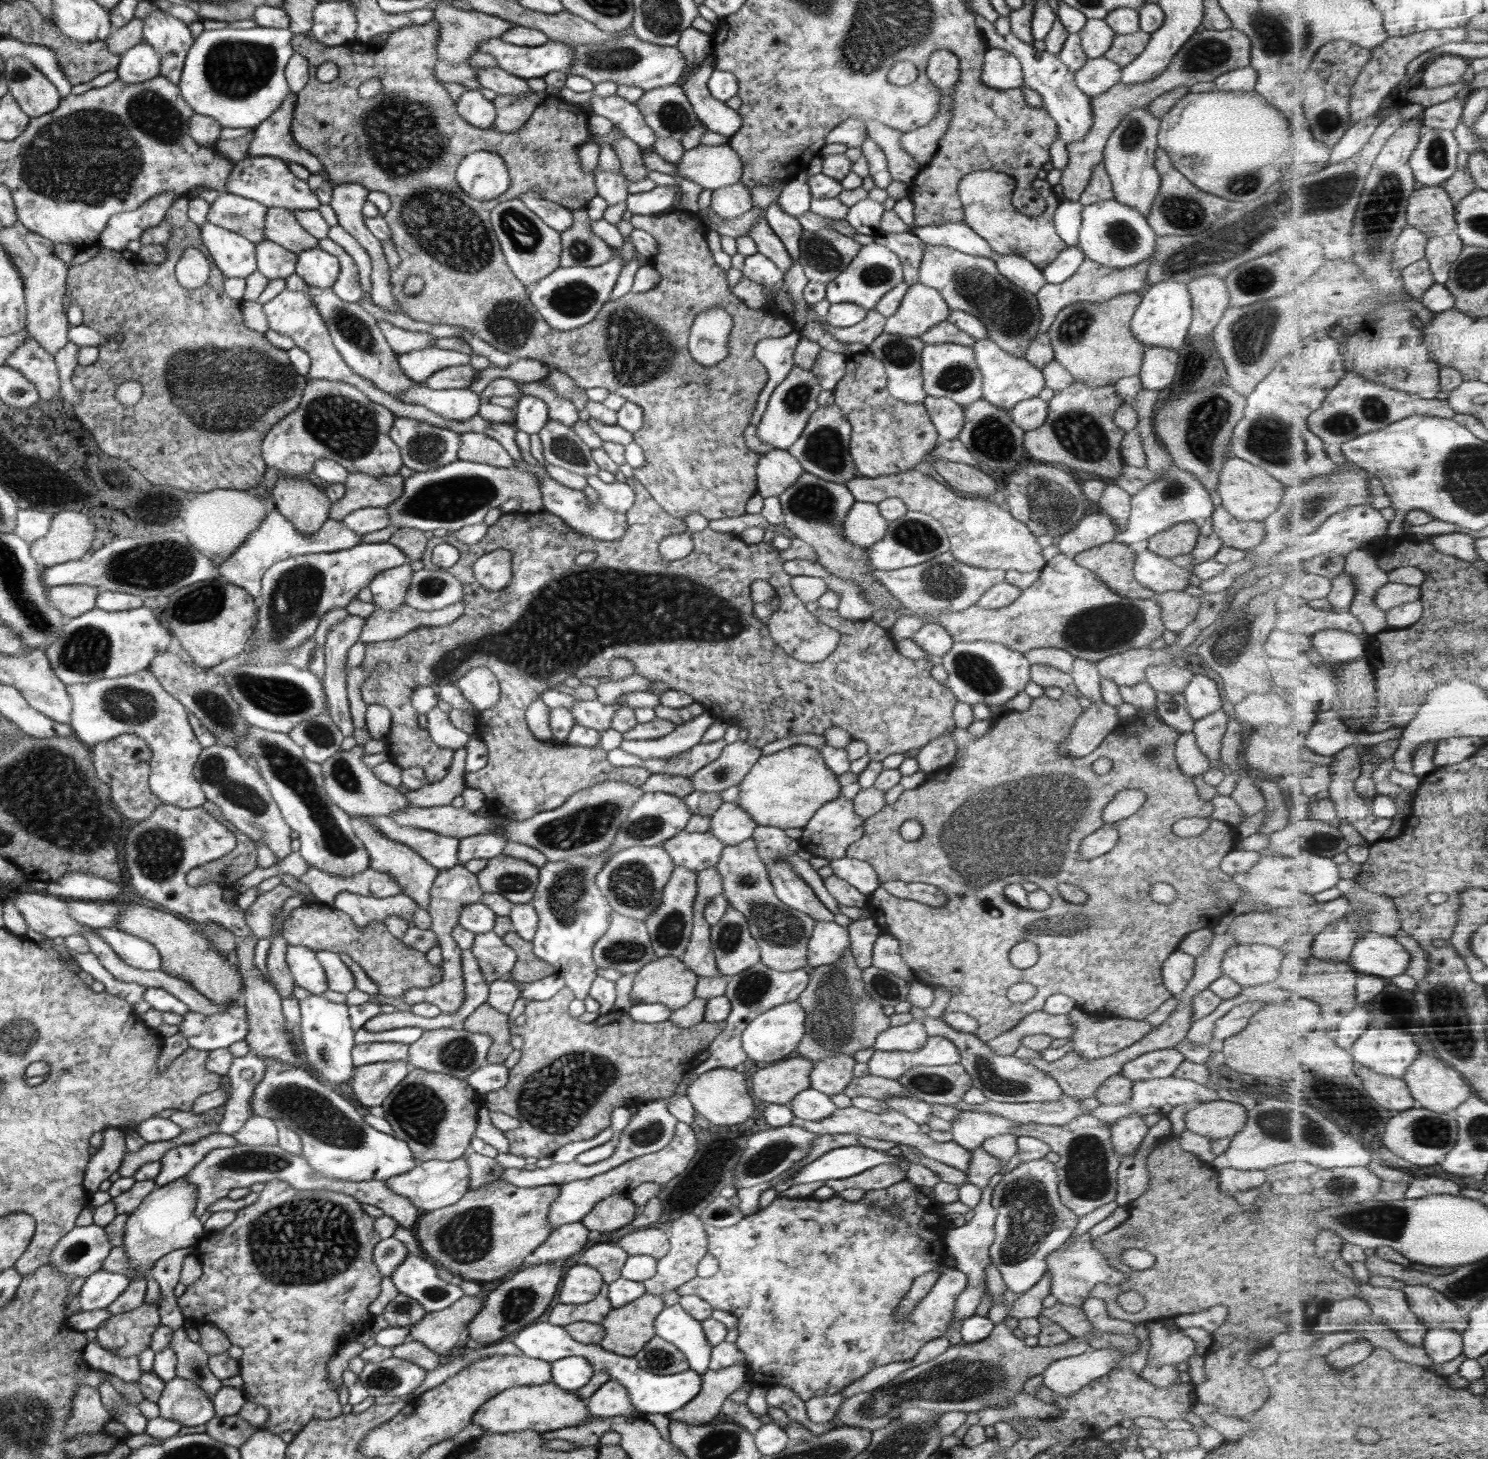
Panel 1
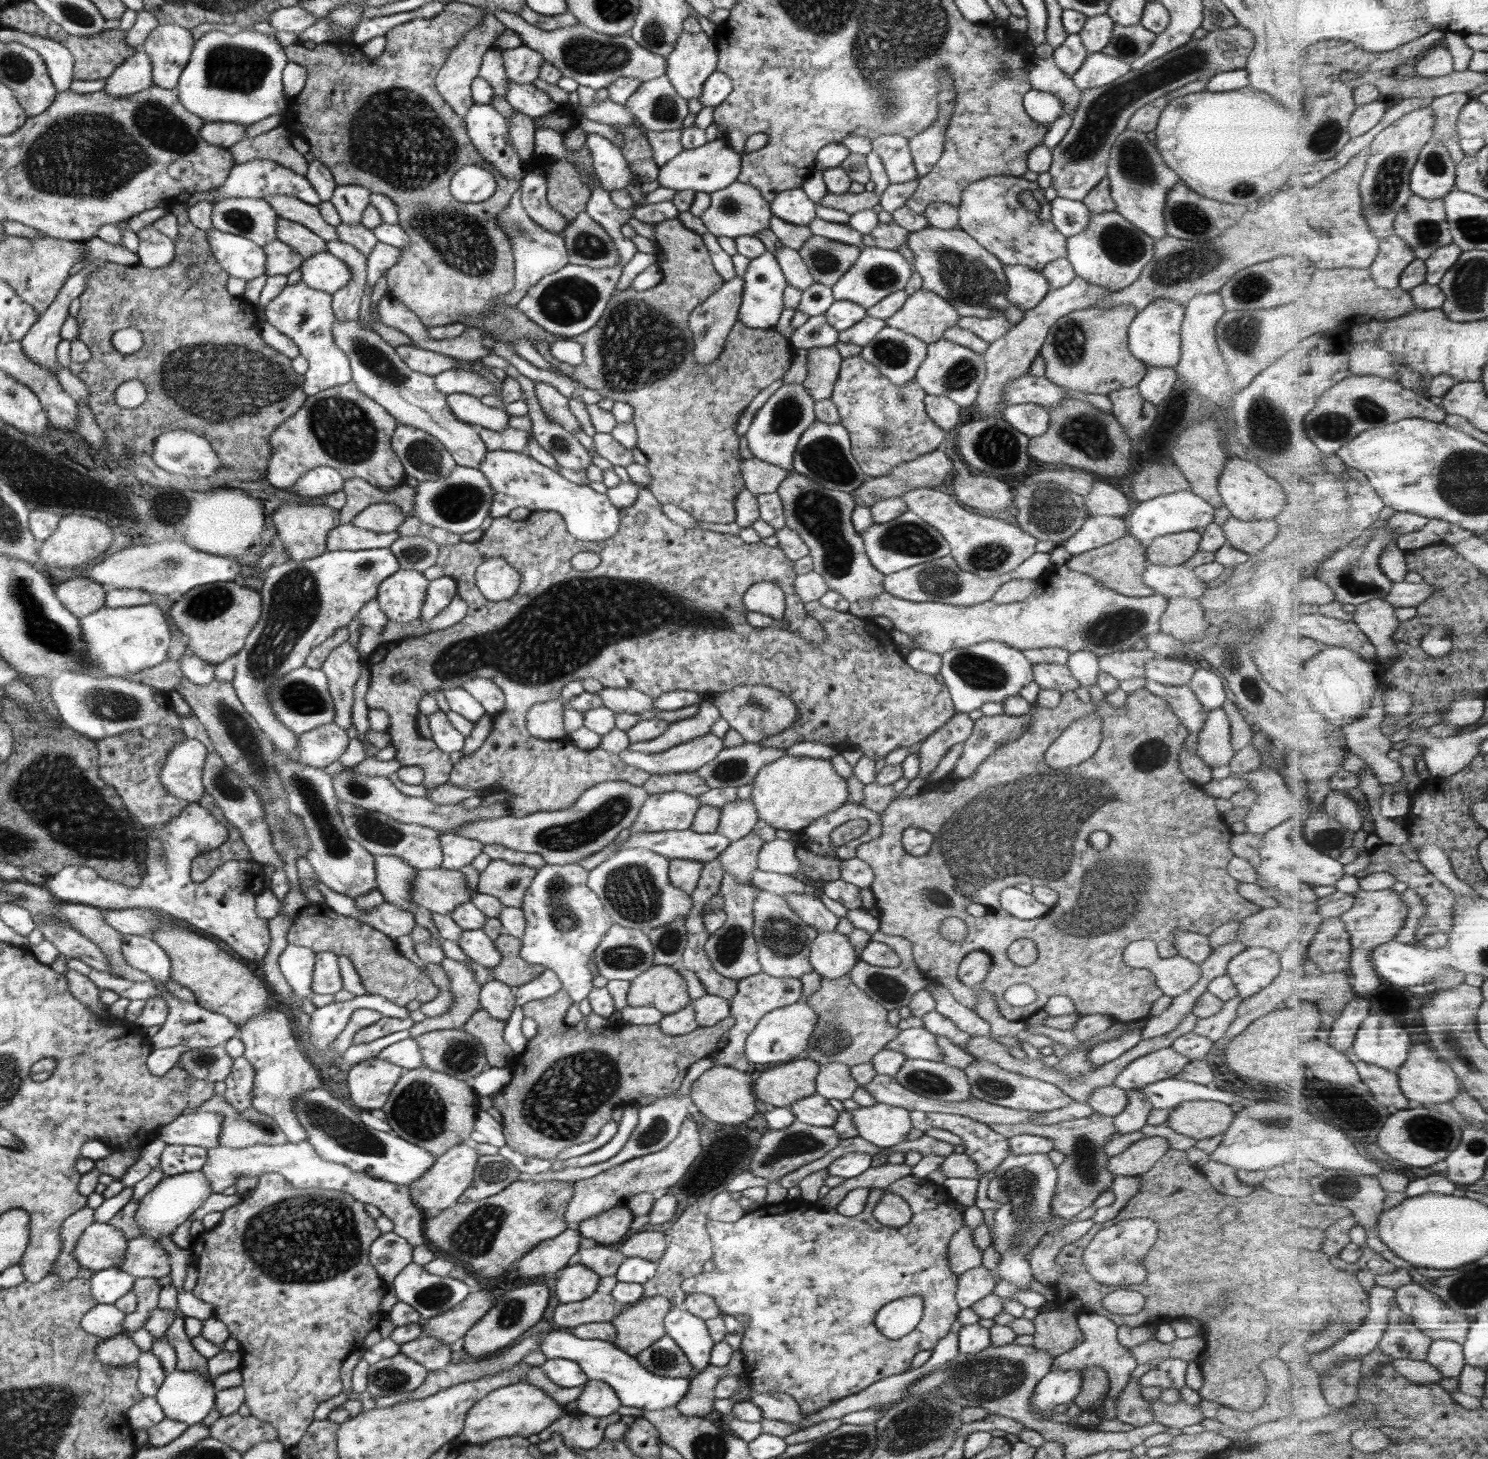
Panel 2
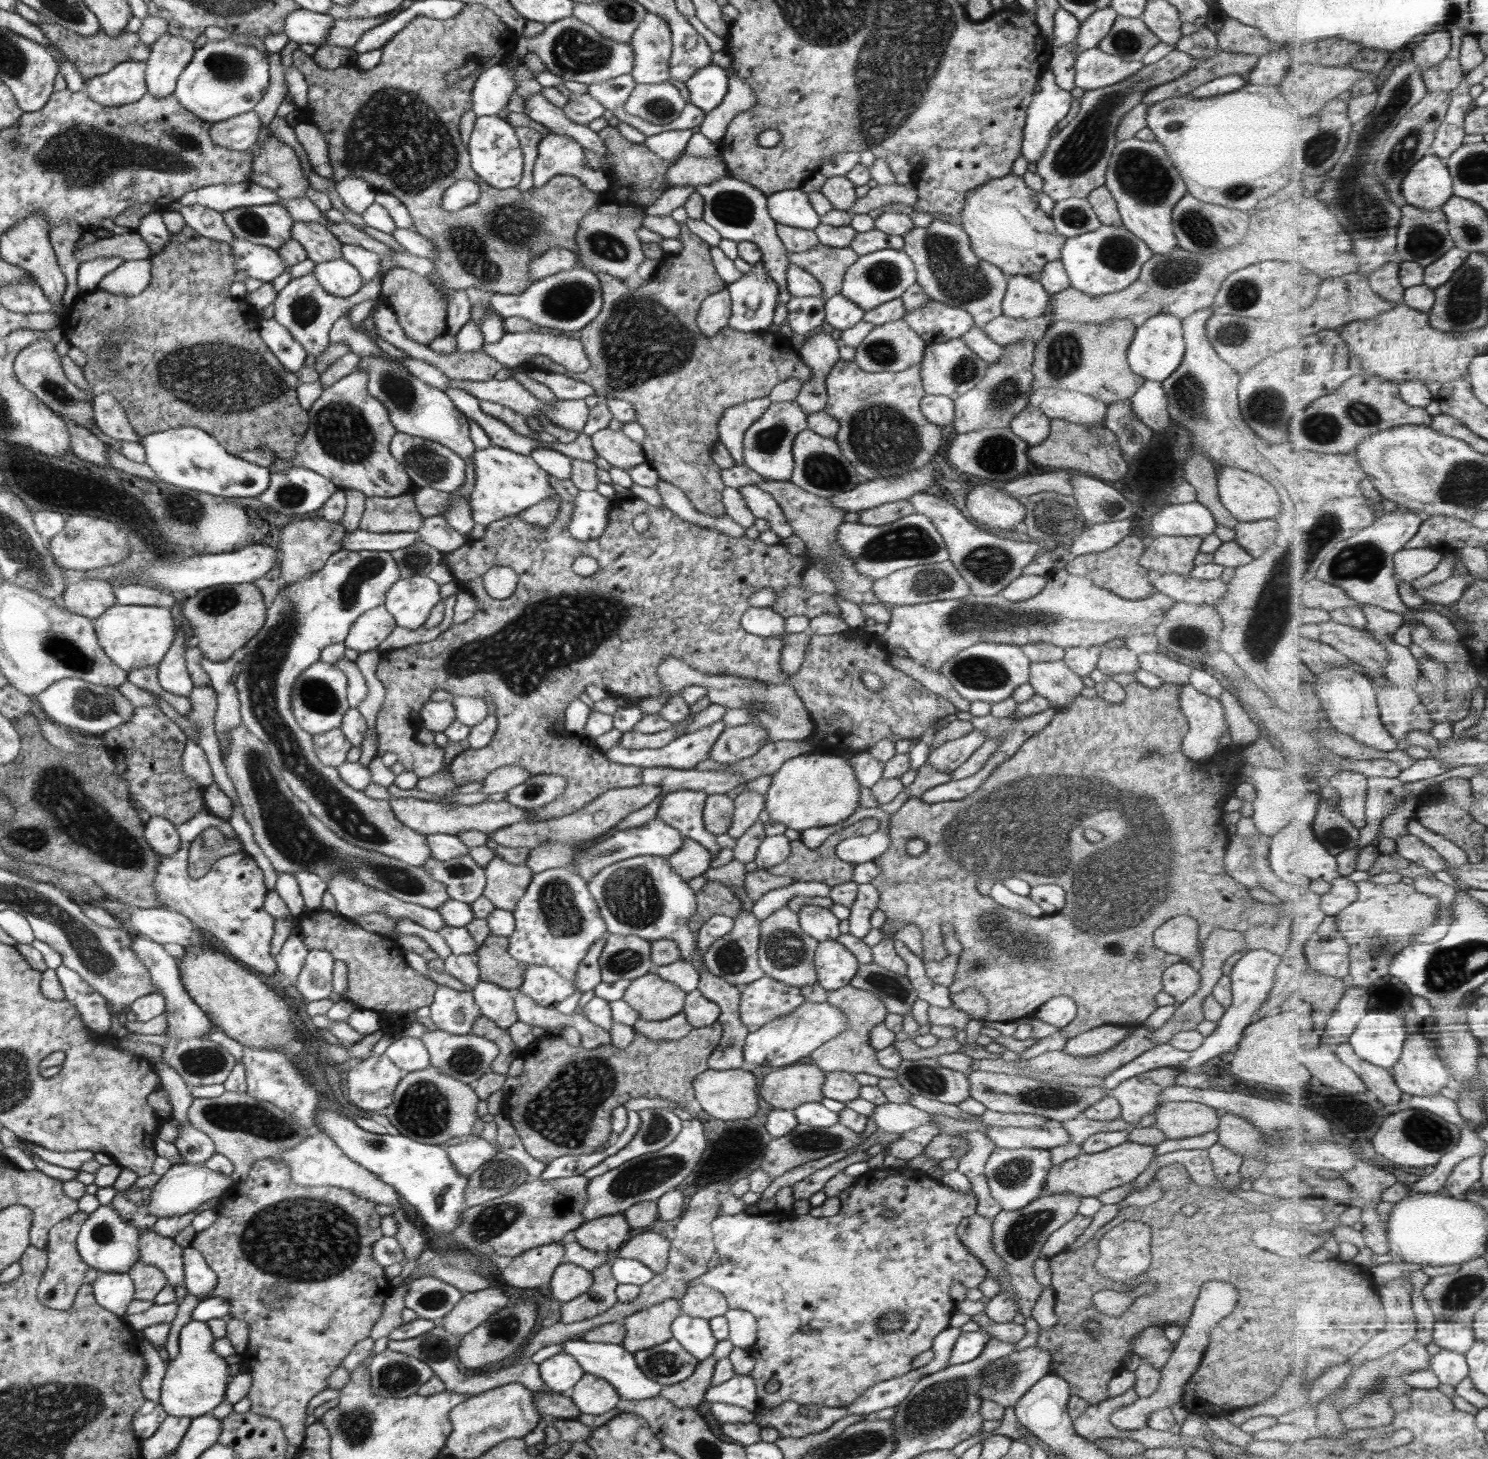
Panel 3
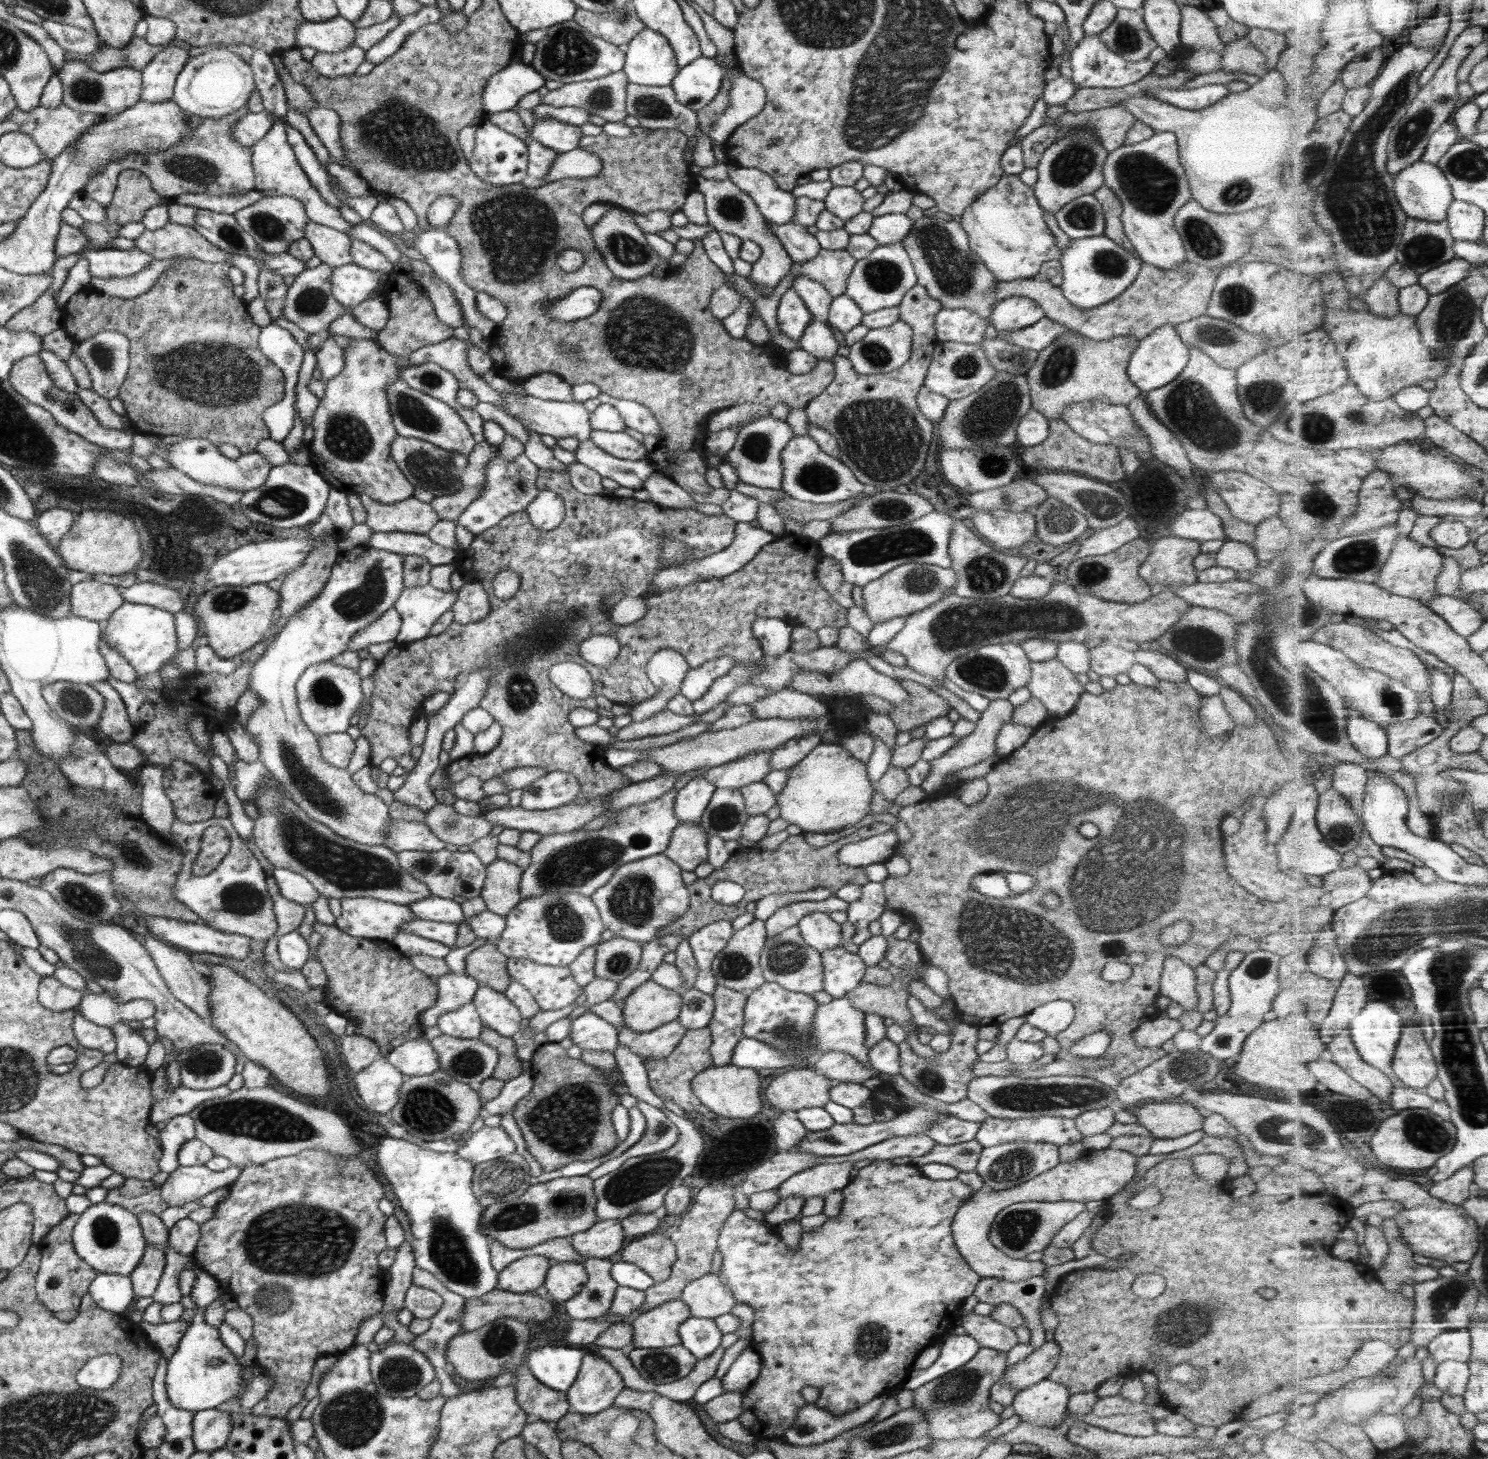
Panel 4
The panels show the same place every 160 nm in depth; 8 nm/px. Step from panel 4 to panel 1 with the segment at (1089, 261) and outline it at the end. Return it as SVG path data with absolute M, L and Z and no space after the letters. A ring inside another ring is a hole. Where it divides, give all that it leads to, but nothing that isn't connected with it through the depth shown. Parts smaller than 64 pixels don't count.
M1116 199L1083 205L1078 249L1084 257L1110 269L1130 269L1155 254L1156 234L1148 225L1147 218L1135 208Z

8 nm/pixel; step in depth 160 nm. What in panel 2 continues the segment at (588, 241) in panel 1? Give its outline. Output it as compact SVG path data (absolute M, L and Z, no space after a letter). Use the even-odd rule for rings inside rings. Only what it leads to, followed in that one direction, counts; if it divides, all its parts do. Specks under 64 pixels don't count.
M586 211L567 224L562 236L569 264L600 269L616 267L620 259L612 237Z

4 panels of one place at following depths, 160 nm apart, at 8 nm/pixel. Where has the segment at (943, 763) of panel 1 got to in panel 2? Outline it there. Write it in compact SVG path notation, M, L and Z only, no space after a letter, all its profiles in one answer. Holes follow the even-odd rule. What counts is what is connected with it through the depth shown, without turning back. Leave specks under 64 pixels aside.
M955 713L949 722L923 739L917 754L920 766L919 778L927 780L946 752L952 746L962 744L970 737L973 725L974 721L970 720L968 713Z

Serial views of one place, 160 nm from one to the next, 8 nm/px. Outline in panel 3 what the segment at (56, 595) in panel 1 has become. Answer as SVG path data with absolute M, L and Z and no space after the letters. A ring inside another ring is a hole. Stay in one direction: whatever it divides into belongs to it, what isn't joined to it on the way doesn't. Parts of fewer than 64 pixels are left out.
M86 578L77 583L67 583L67 589L61 596L61 605L66 610L81 614L89 619L98 618L108 608L116 604L114 588L106 580Z

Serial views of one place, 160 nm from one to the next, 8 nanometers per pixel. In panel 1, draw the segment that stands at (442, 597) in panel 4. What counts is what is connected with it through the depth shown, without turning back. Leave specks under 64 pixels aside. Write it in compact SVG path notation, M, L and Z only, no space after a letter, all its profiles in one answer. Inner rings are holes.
M409 563L378 573L369 584L375 610L396 610L406 603L413 568Z

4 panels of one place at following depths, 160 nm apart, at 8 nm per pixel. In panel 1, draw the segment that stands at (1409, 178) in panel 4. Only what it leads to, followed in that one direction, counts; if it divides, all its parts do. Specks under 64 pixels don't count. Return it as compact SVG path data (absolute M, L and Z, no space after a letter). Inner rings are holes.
M1425 127L1421 144L1417 146L1412 158L1412 166L1419 186L1440 186L1448 182L1458 171L1460 143L1453 130Z

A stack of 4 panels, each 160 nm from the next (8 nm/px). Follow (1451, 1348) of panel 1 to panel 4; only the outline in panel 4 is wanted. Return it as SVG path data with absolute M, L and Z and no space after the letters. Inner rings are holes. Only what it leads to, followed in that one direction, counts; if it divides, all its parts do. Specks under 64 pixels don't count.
M1448 1360L1437 1368L1435 1385L1445 1394L1464 1397L1472 1376L1470 1362Z

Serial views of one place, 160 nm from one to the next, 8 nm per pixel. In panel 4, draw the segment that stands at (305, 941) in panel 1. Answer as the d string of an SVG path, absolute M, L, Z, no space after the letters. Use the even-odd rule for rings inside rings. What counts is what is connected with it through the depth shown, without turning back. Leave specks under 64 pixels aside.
M318 922L313 924L313 932L321 936L321 943L317 948L317 958L322 963L327 978L330 979L330 987L326 987L325 1001L332 1010L351 1018L357 1024L356 1034L367 1036L378 1045L379 1058L388 1056L394 1047L400 1046L407 1040L422 1038L421 1022L418 1017L424 1010L434 1006L437 1001L438 988L434 979L420 972L409 957L400 954L392 941L383 939L356 938L342 932L335 924L326 925Z

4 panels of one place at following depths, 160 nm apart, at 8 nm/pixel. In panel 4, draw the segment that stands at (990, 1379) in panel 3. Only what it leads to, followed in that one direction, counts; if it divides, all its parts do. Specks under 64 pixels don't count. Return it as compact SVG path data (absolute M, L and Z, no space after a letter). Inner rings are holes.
M1047 1340L1026 1359L1020 1360L1012 1367L1006 1367L1002 1380L1018 1392L1029 1386L1034 1386L1041 1380L1048 1379L1048 1375L1054 1370L1058 1361L1059 1346L1053 1340Z

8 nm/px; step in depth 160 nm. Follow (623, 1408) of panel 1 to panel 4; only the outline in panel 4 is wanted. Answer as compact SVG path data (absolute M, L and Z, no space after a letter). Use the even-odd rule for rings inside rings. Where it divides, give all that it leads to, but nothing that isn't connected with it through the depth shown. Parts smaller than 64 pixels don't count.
M586 1353L574 1384L565 1392L571 1406L570 1412L583 1415L602 1412L613 1405L614 1399L624 1387L623 1378L608 1361Z

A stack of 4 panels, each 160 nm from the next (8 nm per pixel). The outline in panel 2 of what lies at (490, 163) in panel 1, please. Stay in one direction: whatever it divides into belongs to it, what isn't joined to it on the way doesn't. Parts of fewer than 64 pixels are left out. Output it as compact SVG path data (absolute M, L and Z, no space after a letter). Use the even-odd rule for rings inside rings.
M474 164L457 170L452 177L449 189L458 202L484 202L496 190L496 173Z

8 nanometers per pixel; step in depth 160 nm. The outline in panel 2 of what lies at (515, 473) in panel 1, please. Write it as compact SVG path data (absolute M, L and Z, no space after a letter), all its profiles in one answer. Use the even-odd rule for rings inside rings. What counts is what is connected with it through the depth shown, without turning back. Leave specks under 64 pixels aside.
M457 465L449 476L440 476L438 480L423 480L416 485L413 516L427 525L440 527L454 534L466 534L478 530L484 518L489 515L494 493L487 476L479 468Z

